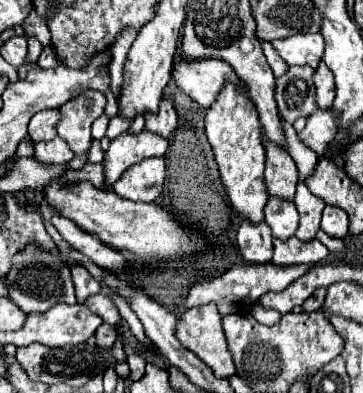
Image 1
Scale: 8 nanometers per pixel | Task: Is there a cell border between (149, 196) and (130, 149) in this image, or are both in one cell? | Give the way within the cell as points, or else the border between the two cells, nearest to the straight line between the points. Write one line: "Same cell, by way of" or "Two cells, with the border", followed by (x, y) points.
Two cells, with the border (111, 187), (132, 165), (144, 159), (164, 158)

